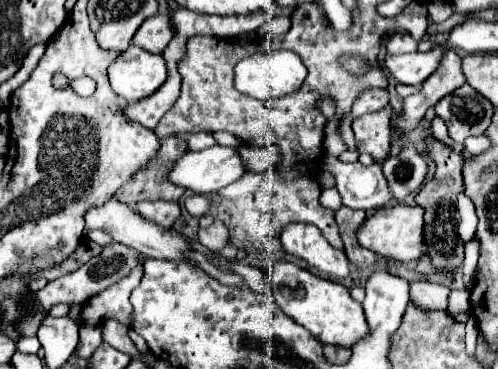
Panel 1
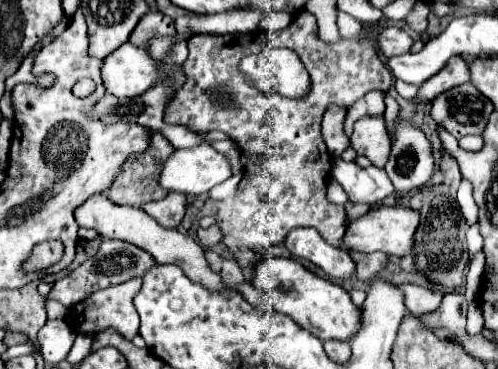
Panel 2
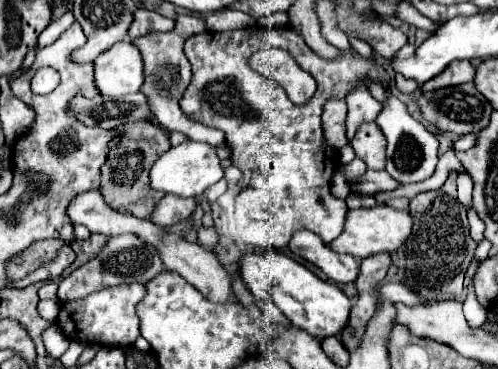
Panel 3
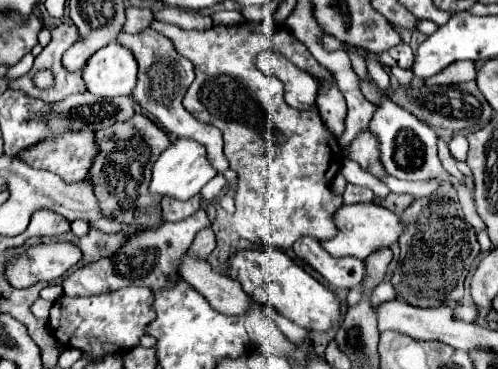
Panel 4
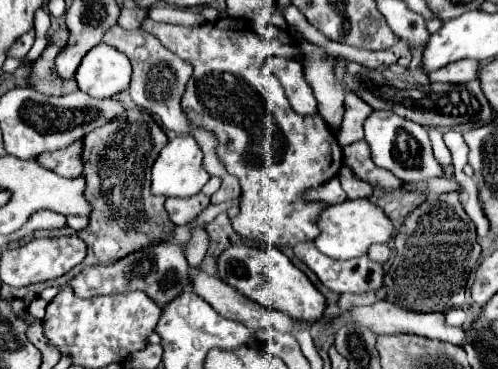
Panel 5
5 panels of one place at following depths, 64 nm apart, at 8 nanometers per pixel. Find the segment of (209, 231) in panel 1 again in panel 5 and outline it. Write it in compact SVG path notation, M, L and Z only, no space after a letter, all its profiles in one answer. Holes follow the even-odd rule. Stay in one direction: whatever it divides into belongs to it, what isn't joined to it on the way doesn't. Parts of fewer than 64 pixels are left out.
M196 228L196 232L192 232L192 240L188 242L188 248L186 248L186 260L190 266L200 266L206 250L210 246L210 236L204 228Z

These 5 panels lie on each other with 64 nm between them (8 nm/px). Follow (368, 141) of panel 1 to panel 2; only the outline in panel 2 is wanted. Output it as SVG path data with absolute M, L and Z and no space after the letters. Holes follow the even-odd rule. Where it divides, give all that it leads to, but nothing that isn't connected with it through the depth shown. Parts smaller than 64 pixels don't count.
M364 116L362 120L358 120L354 124L354 134L350 142L358 156L366 156L372 164L384 168L392 146L386 132L384 116Z

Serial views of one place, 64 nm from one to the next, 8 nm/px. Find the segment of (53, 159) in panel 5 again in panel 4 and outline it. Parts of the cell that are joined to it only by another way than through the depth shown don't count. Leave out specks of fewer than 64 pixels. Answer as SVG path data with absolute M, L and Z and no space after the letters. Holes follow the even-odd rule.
M68 130L54 140L40 140L24 150L18 152L18 158L34 168L44 168L61 177L66 183L90 182L90 168L94 164L94 158L98 154L96 134L94 132L74 132Z

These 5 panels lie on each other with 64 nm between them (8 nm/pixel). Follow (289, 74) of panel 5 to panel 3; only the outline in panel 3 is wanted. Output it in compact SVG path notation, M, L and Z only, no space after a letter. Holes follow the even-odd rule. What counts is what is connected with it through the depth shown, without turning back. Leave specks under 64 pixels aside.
M281 48L261 49L249 58L249 66L268 80L278 82L294 104L306 104L316 92L316 82Z

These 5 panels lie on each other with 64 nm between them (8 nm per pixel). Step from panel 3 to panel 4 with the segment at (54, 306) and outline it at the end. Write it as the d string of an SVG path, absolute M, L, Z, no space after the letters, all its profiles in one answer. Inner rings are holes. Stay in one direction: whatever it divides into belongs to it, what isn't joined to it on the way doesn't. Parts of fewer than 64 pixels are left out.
M38 298L38 300L36 300L36 304L32 306L32 312L34 312L34 316L36 316L36 318L48 320L48 316L50 316L50 308L52 308L52 306L54 306L52 302Z

